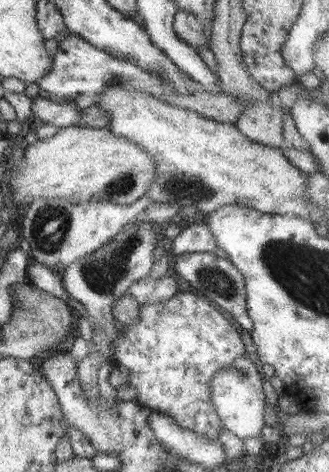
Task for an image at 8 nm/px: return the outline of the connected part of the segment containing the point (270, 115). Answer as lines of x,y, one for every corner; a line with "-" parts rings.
275,95
264,102
244,107
234,125
251,141
281,149
287,146
282,136
282,114
280,99

